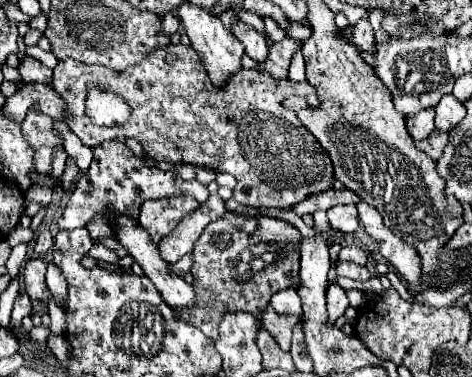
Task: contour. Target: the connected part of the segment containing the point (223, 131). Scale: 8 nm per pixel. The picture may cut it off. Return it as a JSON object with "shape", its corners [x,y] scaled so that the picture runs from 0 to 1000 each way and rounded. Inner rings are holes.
{"shape":[[[314,146],[263,188],[136,156],[114,178],[110,231],[140,268],[148,347],[178,385],[203,390],[242,363],[284,363],[326,427],[407,432],[445,454],[492,459],[504,480],[496,528],[513,544],[619,549],[653,517],[695,507],[708,480],[691,401],[631,326],[623,294],[597,279],[597,263],[640,252],[669,284],[669,241],[648,215],[581,215],[564,188],[508,178],[470,231],[458,231],[424,146]],[[186,225],[225,231],[263,257],[284,289],[275,321],[237,347],[199,332],[178,300]]]}

